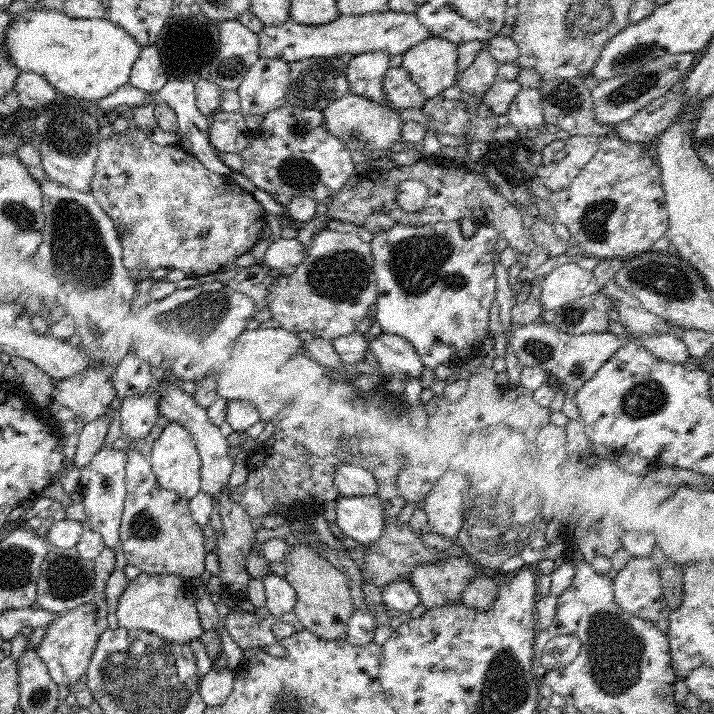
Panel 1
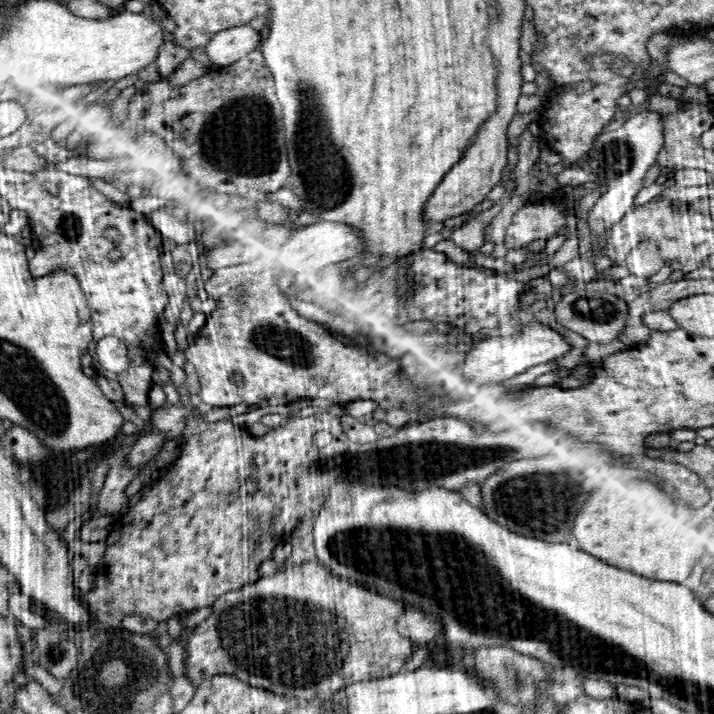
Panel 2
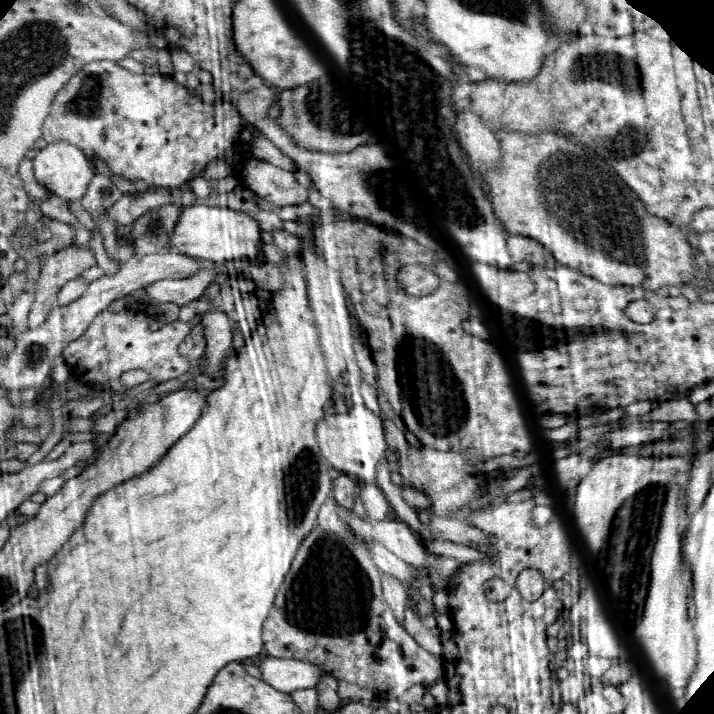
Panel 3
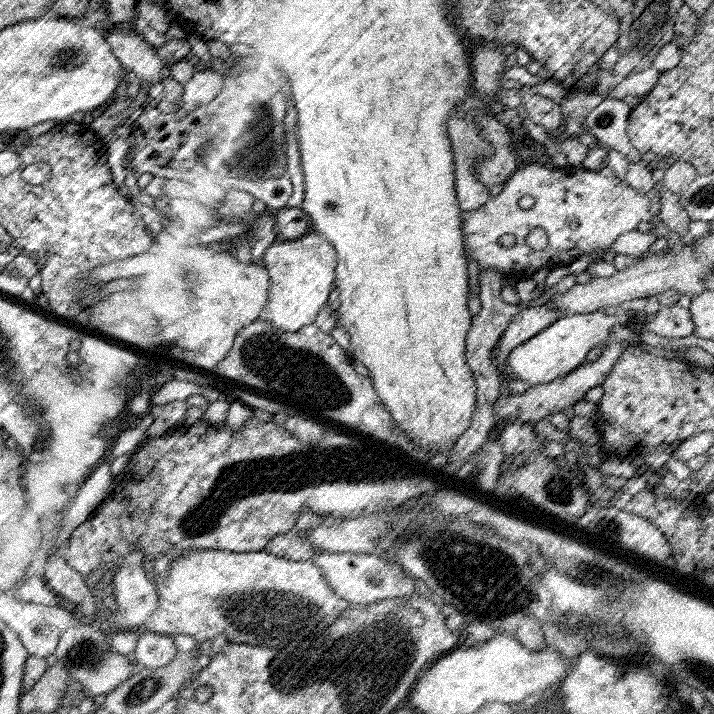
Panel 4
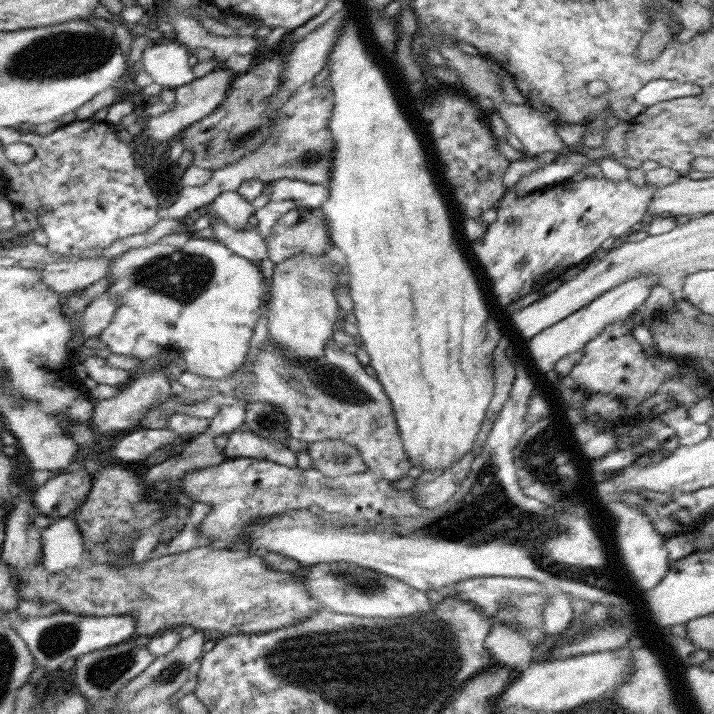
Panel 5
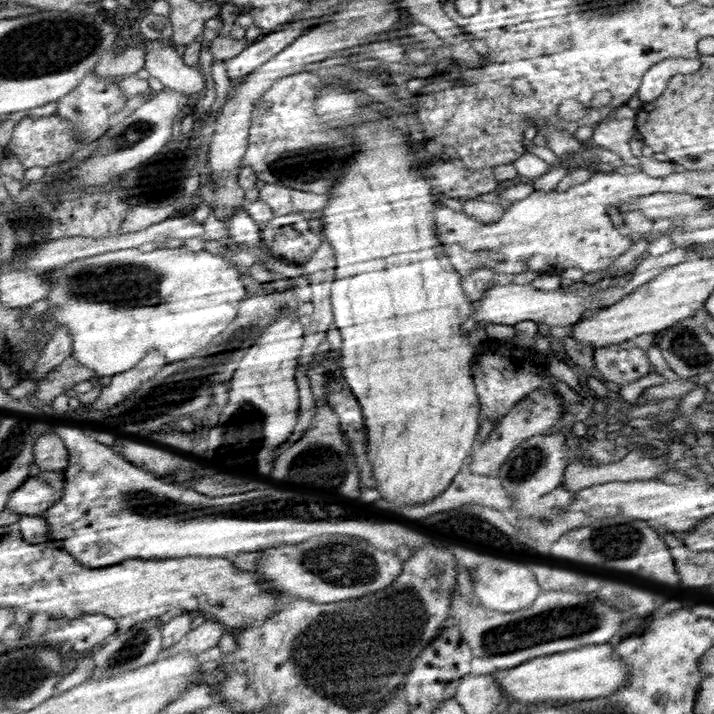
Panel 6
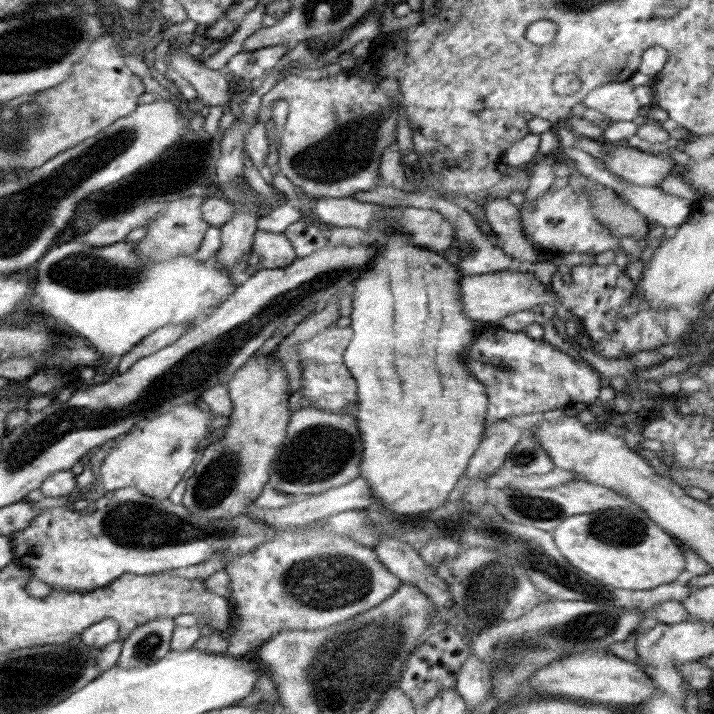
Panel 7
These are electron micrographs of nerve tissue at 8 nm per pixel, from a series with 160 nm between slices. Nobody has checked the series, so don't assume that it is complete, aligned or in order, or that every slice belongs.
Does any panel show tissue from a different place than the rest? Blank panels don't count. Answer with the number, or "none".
1

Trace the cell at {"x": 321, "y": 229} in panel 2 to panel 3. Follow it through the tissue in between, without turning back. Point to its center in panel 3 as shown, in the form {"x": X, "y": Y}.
{"x": 357, "y": 441}

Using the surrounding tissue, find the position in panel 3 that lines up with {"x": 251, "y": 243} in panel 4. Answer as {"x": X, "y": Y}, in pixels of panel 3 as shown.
{"x": 387, "y": 505}

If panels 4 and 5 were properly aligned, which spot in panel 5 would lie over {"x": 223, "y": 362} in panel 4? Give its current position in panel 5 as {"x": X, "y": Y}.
{"x": 246, "y": 354}

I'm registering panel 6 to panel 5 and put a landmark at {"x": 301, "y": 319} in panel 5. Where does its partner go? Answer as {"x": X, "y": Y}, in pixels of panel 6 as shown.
{"x": 285, "y": 325}

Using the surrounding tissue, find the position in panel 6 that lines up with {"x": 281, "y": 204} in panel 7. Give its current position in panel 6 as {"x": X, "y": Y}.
{"x": 267, "y": 207}

